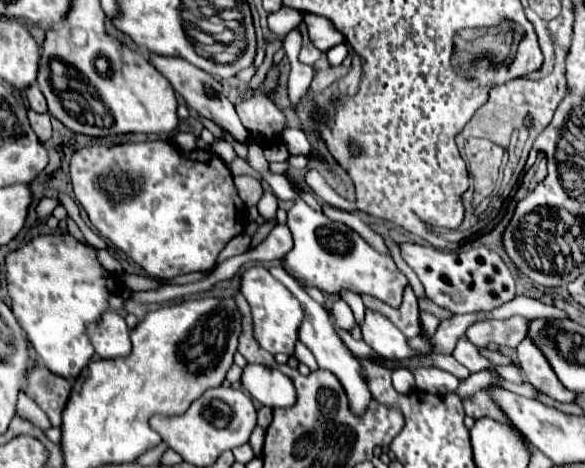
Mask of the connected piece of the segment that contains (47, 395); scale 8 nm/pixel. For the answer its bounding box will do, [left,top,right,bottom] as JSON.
[27,362,71,426]

